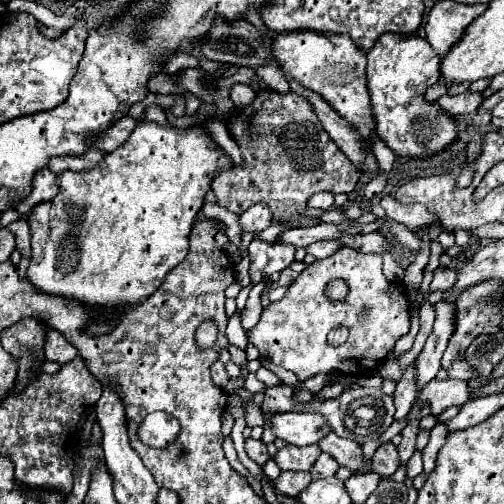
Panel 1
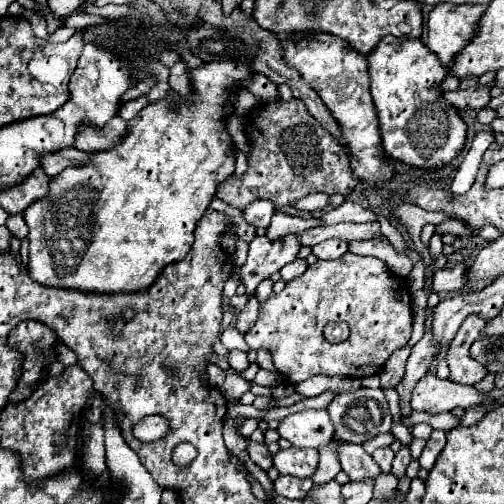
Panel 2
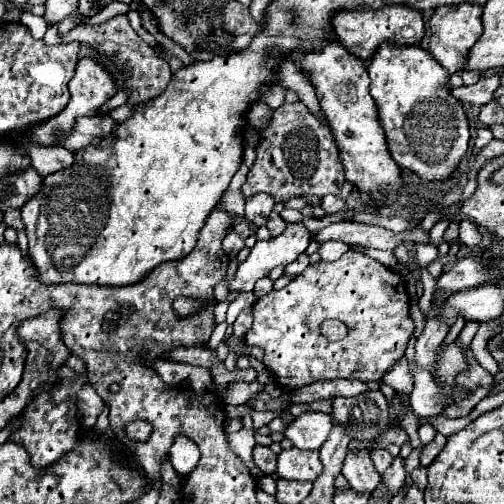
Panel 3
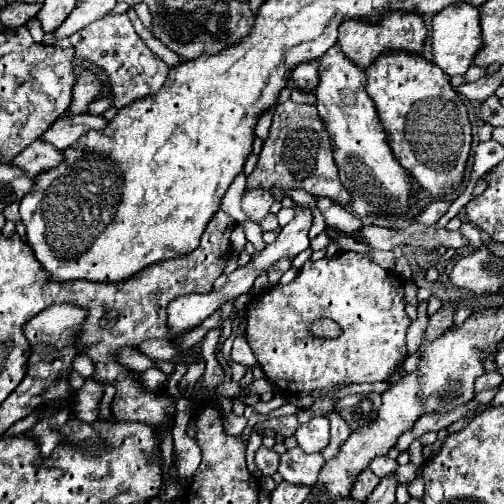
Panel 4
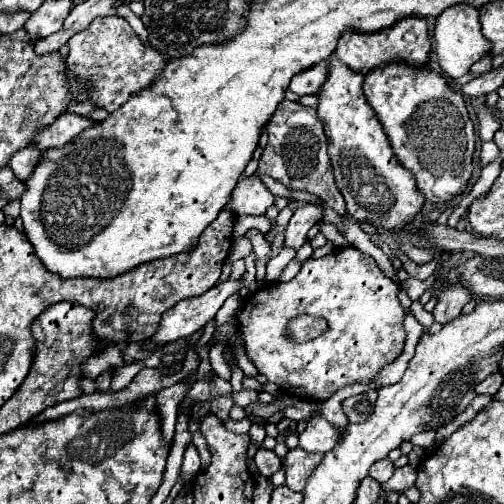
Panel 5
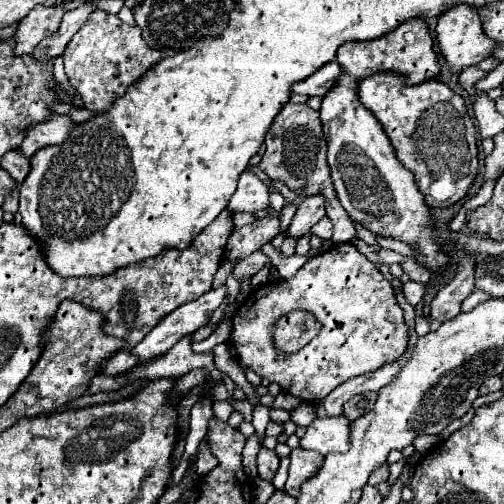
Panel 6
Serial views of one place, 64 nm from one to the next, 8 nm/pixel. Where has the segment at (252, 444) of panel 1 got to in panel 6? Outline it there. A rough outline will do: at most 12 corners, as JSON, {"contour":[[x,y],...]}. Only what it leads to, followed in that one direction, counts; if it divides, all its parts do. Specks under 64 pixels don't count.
{"contour":[[274,450],[258,452],[258,476],[272,482],[280,458]]}

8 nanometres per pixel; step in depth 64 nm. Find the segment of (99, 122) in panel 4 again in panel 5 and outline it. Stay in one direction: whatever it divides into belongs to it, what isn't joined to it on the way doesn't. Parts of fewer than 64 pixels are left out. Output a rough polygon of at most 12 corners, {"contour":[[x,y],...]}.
{"contour":[[62,114],[42,128],[32,146],[60,148],[96,122]]}

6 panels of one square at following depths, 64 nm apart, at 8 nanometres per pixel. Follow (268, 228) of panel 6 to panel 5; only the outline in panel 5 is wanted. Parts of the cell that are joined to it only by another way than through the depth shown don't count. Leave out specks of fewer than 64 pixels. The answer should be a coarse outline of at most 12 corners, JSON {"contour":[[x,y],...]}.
{"contour":[[248,236],[234,238],[226,262],[236,262],[252,254]]}

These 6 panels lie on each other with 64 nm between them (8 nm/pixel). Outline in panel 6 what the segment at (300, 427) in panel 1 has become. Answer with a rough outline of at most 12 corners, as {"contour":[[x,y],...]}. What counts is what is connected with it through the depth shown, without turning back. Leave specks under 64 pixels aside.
{"contour":[[316,418],[300,446],[322,454],[348,452],[350,420]]}

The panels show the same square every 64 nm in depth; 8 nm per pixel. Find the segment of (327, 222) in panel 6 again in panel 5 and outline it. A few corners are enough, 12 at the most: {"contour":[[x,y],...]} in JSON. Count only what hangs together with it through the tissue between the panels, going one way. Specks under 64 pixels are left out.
{"contour":[[321,221],[320,232],[336,248],[350,246],[331,223]]}

